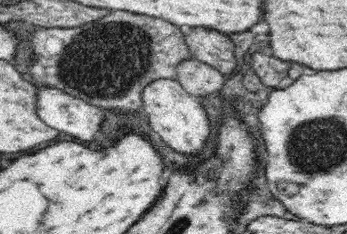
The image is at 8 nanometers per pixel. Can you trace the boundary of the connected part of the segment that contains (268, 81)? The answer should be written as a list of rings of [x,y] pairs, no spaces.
[[[255,52],[251,55],[250,67],[265,86],[278,88],[288,82],[289,61],[265,55],[263,52]]]

